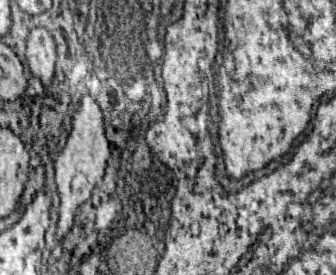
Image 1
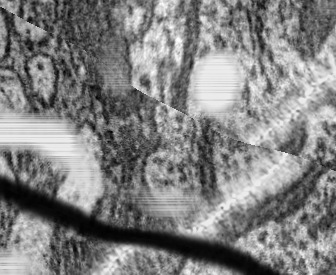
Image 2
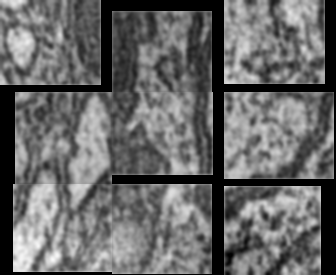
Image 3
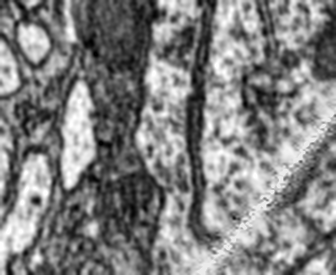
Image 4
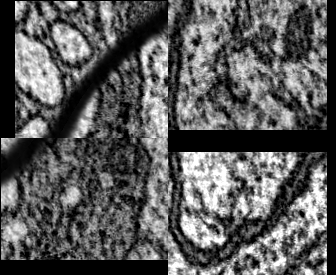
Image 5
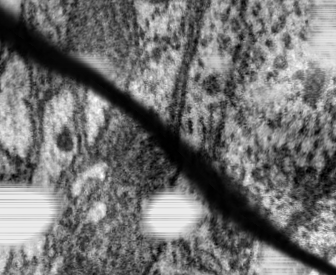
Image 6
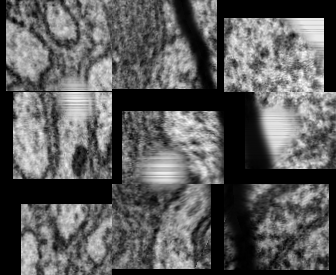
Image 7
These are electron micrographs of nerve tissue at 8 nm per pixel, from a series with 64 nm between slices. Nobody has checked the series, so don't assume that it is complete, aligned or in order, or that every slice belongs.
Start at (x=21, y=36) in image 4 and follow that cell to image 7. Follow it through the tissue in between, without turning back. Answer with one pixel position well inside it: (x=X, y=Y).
(x=62, y=29)

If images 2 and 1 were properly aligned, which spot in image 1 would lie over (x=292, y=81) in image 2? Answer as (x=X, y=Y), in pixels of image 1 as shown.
(x=321, y=64)

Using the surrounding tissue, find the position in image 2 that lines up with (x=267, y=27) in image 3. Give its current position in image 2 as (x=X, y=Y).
(x=244, y=55)

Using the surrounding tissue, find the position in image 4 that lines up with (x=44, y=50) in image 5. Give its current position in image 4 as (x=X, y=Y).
(x=8, y=42)

